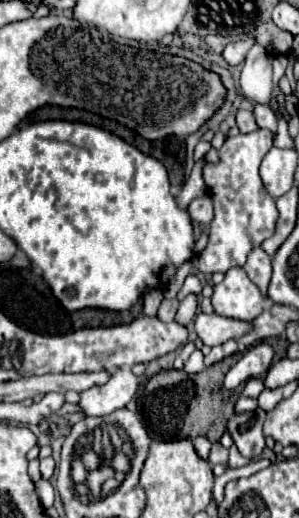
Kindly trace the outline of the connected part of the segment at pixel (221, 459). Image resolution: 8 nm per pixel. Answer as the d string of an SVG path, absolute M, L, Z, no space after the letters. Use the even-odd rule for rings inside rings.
M218 441L212 445L212 449L210 449L210 455L208 455L208 461L214 465L214 463L224 463L226 465L226 461L228 461L228 449L226 447L222 447Z

